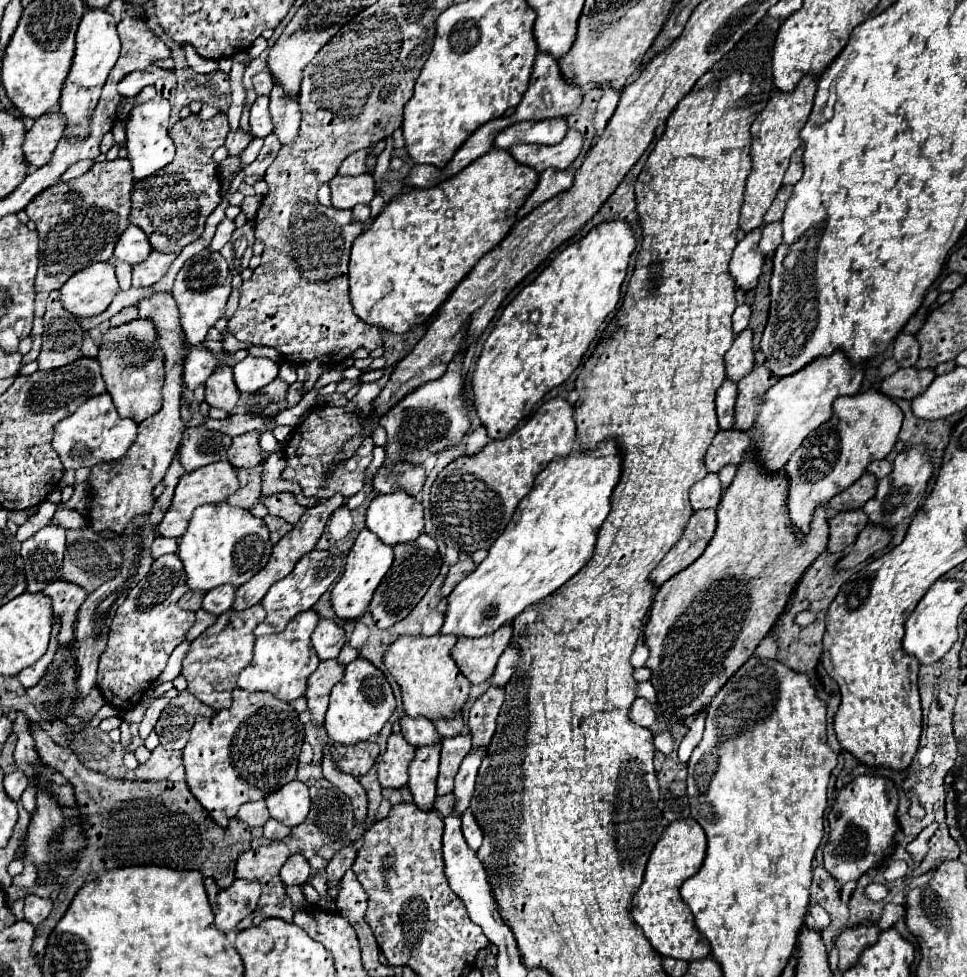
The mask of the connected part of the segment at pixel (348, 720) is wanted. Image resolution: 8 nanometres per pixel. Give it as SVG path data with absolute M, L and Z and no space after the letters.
M356 658L346 666L346 674L342 682L338 682L332 688L324 728L332 742L358 744L376 736L382 730L382 726L388 722L394 710L396 710L396 700L386 676L368 660Z

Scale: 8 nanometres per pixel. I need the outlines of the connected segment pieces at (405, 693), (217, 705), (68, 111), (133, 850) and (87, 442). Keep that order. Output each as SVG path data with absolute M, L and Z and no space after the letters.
M434 634L434 636L406 636L398 638L390 644L386 654L382 656L382 662L386 670L394 676L394 680L400 686L404 712L408 716L426 716L426 718L450 718L462 706L468 702L470 694L470 682L458 666L454 664L450 656L450 648L456 644L456 636L446 634Z
M260 604L236 612L228 610L222 616L218 616L216 624L212 624L208 630L204 630L190 646L190 652L184 658L182 674L188 680L188 690L200 698L206 706L214 710L224 710L232 706L232 690L236 688L236 680L242 668L246 668L252 660L254 650L254 628L264 620L264 608Z
M86 10L76 32L76 50L74 50L72 66L62 86L60 106L66 120L64 138L82 140L86 138L86 134L90 134L90 116L94 112L94 106L98 104L102 86L106 84L106 78L114 68L118 56L120 56L120 38L116 34L114 16L108 14L106 10Z
M30 722L30 732L42 762L58 770L74 786L78 810L86 820L86 850L82 852L78 868L66 884L62 884L62 892L54 900L50 916L36 928L32 952L38 958L44 956L50 932L66 914L74 894L84 886L86 876L92 872L152 864L174 870L198 870L204 876L214 878L220 888L228 888L234 882L236 860L240 854L250 850L250 828L242 820L232 818L228 828L222 828L196 802L186 782L132 782L110 778L86 768L70 748L54 744L40 724Z
M104 392L94 398L88 398L74 414L70 414L68 418L56 424L52 448L58 452L64 464L64 470L78 470L82 466L92 468L94 464L122 458L122 454L126 454L126 450L134 444L136 430L138 430L138 424L126 418L120 418L110 394Z

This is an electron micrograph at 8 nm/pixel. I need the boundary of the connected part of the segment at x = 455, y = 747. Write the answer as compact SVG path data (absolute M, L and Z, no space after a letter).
M458 734L454 738L442 740L442 754L440 754L440 774L438 774L438 796L450 794L454 788L454 776L458 774L458 768L464 760L464 756L470 752L470 734Z

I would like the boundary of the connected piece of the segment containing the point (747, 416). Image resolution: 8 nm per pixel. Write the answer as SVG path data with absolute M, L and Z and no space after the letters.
M754 366L754 370L738 382L738 400L734 414L734 428L748 432L754 426L754 418L758 414L760 398L774 386L776 378L770 374L766 366Z

